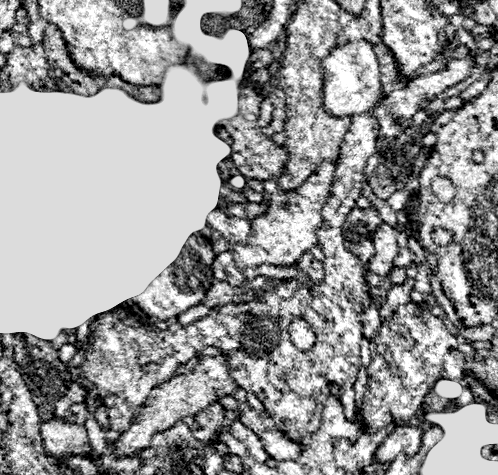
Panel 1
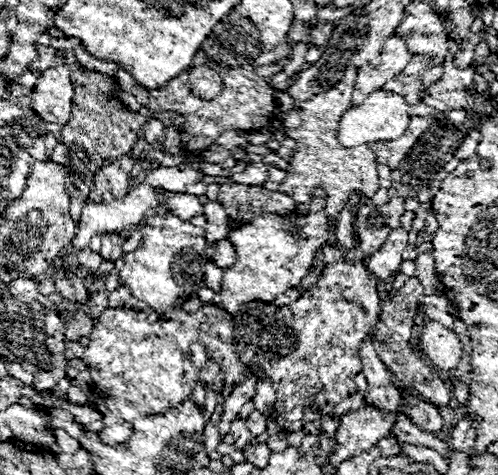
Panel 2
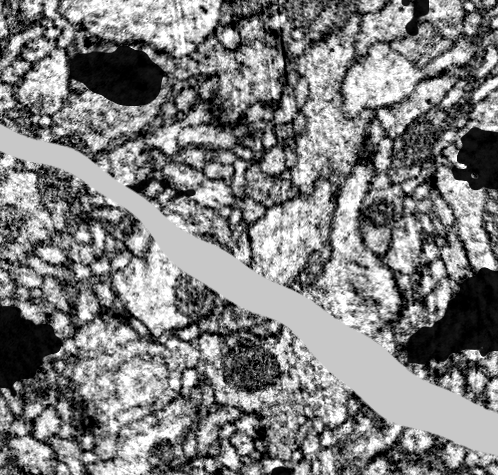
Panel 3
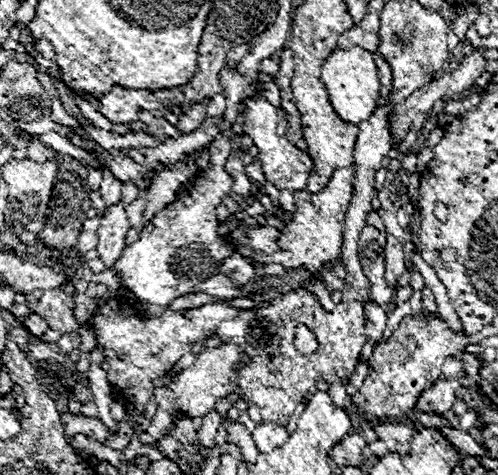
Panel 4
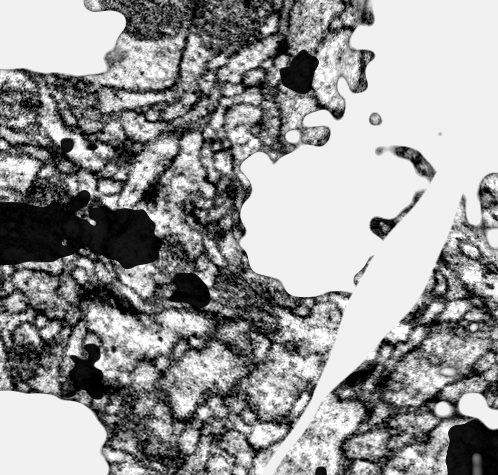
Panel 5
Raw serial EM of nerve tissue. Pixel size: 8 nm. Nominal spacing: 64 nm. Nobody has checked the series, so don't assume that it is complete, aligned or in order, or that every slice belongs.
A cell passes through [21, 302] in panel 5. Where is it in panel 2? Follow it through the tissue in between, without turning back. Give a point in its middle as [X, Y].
[82, 325]

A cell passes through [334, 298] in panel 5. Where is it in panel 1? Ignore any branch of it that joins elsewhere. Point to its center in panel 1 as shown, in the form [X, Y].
[369, 326]

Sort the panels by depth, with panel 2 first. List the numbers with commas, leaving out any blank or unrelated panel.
2, 3, 1, 4, 5

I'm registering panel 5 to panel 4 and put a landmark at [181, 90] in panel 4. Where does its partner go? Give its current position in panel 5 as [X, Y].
[162, 90]

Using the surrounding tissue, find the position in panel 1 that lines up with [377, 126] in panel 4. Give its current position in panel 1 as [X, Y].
[373, 115]

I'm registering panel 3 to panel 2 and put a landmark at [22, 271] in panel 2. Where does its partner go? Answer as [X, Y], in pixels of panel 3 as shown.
[3, 261]

